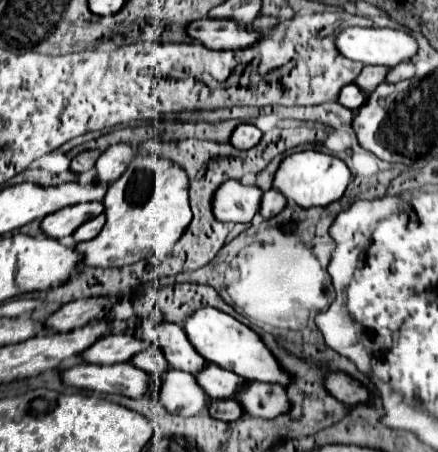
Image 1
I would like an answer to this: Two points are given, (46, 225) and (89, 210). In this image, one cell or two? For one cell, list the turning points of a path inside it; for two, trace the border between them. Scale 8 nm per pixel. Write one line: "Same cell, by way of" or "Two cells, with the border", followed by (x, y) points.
Same cell, by way of (58, 221)

